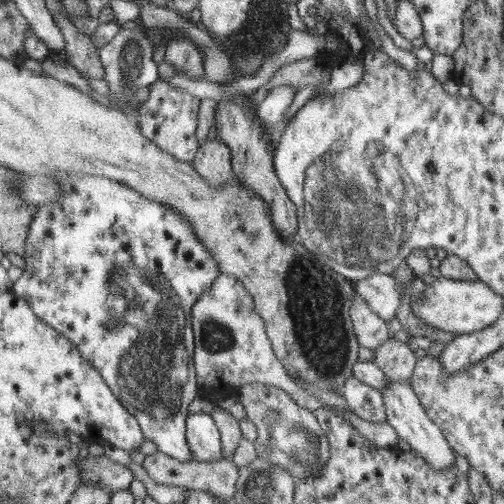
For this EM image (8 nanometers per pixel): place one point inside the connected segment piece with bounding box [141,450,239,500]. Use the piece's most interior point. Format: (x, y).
(219, 477)

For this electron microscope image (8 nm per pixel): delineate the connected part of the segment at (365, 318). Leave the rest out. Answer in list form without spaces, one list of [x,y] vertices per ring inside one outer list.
[[[360,294],[354,296],[350,317],[351,322],[354,322],[354,331],[358,336],[358,342],[370,350],[376,350],[391,337],[385,320],[369,307]]]

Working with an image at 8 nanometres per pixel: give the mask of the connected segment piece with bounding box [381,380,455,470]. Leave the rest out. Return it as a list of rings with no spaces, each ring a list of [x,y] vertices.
[[[390,380],[385,387],[381,394],[384,399],[384,407],[386,407],[387,421],[394,427],[399,438],[408,442],[411,448],[418,451],[421,457],[436,470],[444,470],[454,465],[454,453],[448,439],[442,434],[442,428],[426,414],[425,408],[421,406],[412,386],[406,381]]]

